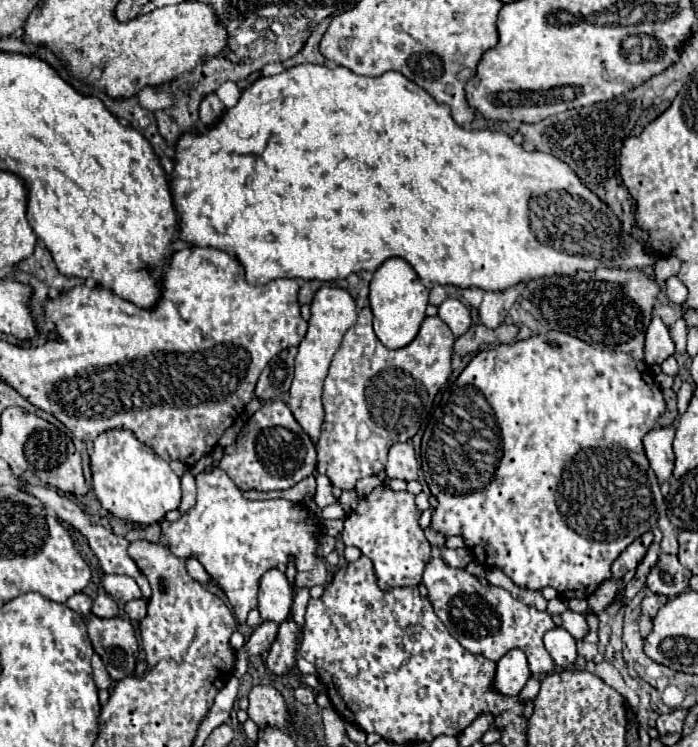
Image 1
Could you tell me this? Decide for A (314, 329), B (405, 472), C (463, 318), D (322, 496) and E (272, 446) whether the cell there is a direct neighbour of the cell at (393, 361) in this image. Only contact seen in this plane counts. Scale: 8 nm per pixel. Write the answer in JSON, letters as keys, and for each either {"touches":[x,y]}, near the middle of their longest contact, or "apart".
{"A":{"touches":[327,374]},"B":{"touches":[389,450]},"C":{"touches":[446,326]},"D":{"touches":[326,476]},"E":{"touches":[316,456]}}

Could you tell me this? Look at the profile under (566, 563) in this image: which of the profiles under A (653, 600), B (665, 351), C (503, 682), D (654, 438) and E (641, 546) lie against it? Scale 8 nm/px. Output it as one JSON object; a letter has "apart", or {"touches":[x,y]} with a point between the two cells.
{"A":"apart","B":{"touches":[646,363]},"C":"apart","D":{"touches":[647,456]},"E":{"touches":[625,550]}}

